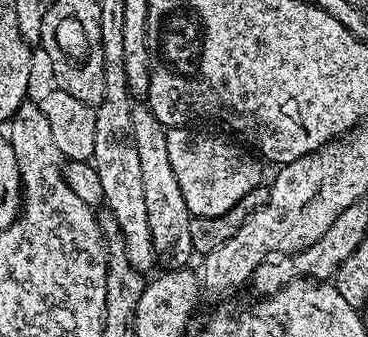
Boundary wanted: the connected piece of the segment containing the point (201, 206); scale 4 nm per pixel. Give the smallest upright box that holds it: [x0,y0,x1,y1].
[166,125,261,217]

